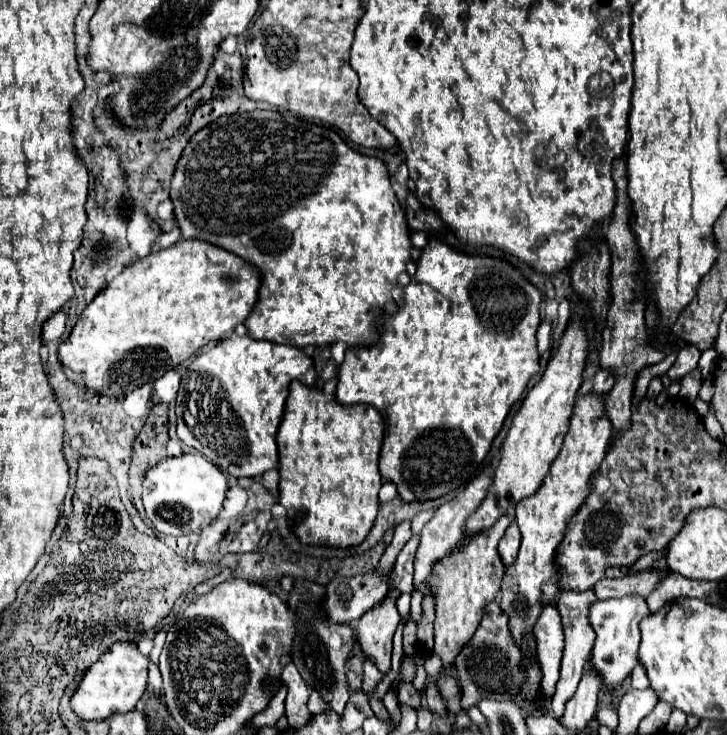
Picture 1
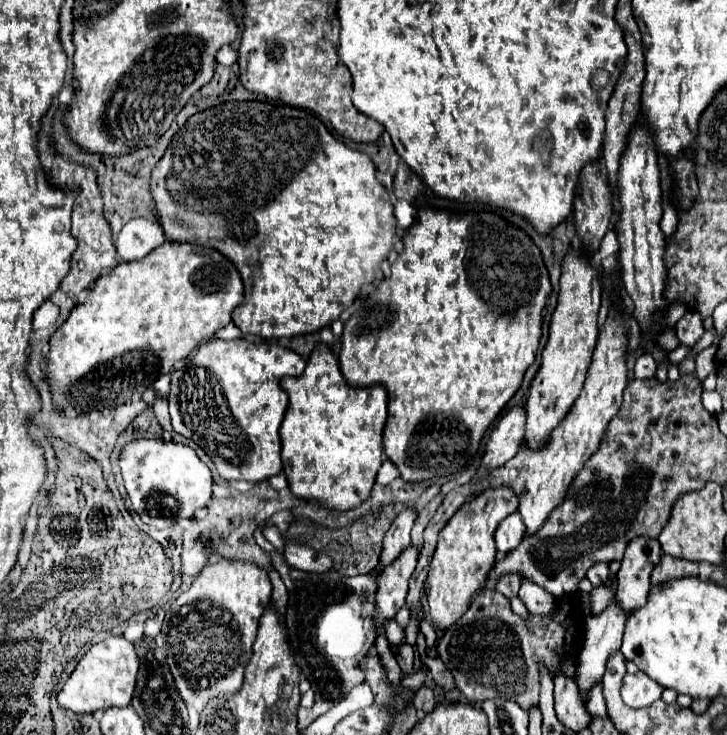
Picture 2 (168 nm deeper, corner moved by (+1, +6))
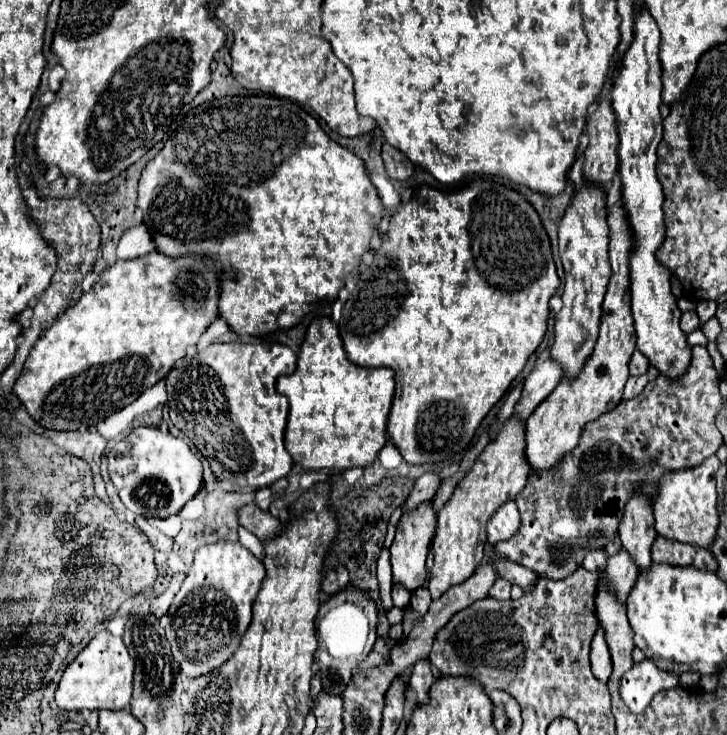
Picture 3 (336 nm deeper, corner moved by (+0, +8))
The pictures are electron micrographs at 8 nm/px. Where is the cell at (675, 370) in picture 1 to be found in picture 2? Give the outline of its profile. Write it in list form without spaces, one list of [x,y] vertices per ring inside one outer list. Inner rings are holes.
[[[687,311],[687,313],[677,321],[675,333],[677,333],[679,345],[683,345],[683,347],[693,347],[693,345],[701,339],[701,335],[705,333],[699,313]]]

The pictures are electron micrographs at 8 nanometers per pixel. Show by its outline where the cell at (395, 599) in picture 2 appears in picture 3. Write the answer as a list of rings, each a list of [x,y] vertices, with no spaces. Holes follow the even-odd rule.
[[[432,499],[420,503],[420,507],[402,515],[402,519],[398,523],[398,529],[396,529],[394,543],[390,547],[394,583],[400,583],[400,585],[408,587],[410,591],[424,585],[424,581],[428,577],[426,575],[426,553],[428,553],[428,545],[434,537],[434,531],[436,531],[436,511],[432,507]]]

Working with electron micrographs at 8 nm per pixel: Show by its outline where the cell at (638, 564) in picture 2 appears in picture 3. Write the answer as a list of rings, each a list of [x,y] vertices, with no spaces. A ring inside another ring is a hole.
[[[632,495],[632,501],[626,503],[624,519],[620,523],[618,531],[624,549],[634,557],[636,565],[640,569],[650,567],[650,547],[656,539],[654,529],[654,511],[652,511],[652,499],[648,495]]]

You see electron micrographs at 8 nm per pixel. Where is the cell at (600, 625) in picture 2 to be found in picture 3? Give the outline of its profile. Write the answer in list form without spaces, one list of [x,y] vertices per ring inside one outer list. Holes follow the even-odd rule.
[[[620,549],[616,555],[608,557],[606,563],[606,585],[610,585],[610,589],[618,595],[620,603],[626,603],[628,591],[632,589],[636,577],[638,577],[638,567],[636,563],[632,563],[632,557],[628,557],[628,551]]]

